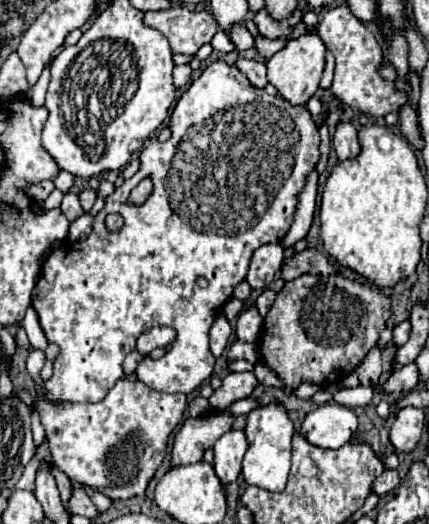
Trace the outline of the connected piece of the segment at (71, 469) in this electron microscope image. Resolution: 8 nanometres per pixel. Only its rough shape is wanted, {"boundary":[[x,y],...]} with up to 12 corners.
{"boundary":[[120,379],[98,403],[40,401],[56,469],[110,499],[144,495],[188,407]]}

